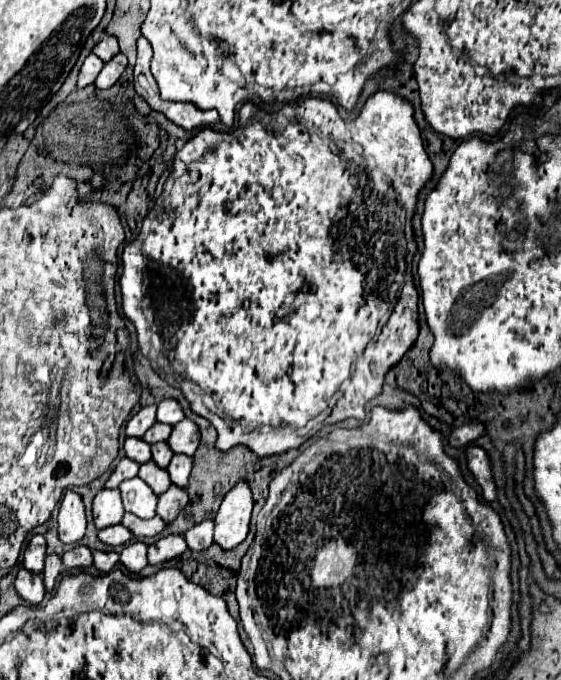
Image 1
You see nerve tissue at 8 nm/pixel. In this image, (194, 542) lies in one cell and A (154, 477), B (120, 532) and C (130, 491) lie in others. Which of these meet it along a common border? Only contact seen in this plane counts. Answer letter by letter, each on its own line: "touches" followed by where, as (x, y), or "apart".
A: apart
B: apart
C: apart

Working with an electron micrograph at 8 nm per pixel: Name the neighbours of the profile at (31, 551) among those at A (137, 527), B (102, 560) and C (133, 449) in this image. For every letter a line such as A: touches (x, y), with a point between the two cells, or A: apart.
A: apart
B: apart
C: apart

